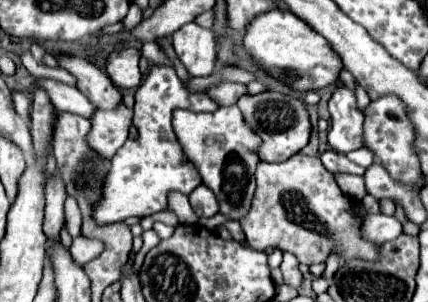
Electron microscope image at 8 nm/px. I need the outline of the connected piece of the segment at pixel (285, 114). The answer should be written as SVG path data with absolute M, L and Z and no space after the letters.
M258 93L258 95L244 95L236 103L242 111L244 121L252 127L256 135L260 135L262 143L258 147L260 161L266 163L280 163L296 155L310 139L310 119L306 105L300 99L282 95L282 93Z

